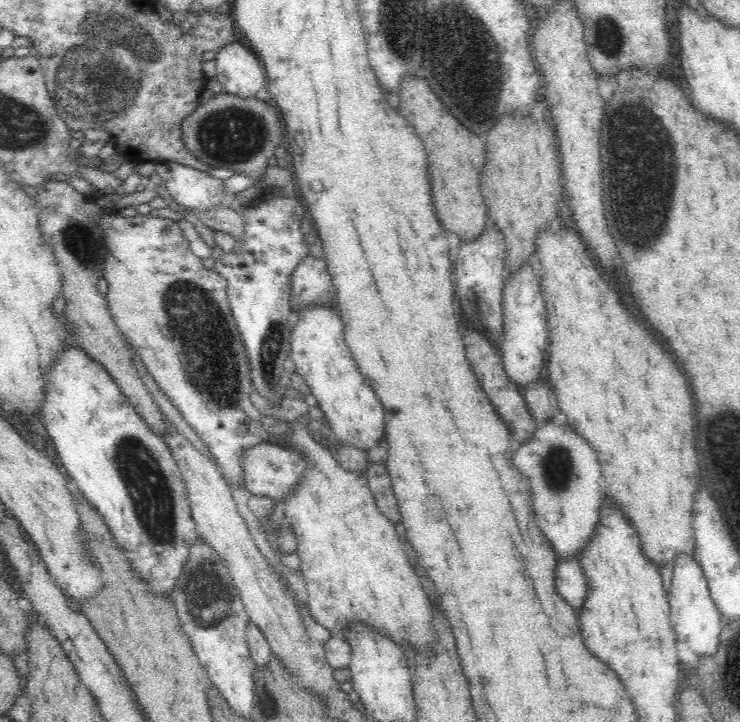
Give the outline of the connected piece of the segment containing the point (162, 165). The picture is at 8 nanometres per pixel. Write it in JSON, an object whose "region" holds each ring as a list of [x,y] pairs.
{"region":[[[157,161],[155,171],[161,176],[161,182],[172,195],[174,202],[186,210],[206,210],[225,202],[223,180],[204,171],[185,166],[178,161]]]}

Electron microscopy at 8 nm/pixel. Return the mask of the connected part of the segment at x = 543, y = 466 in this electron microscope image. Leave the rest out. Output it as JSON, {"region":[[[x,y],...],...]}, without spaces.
{"region":[[[548,419],[538,424],[532,438],[514,450],[513,464],[527,478],[538,526],[557,558],[572,555],[579,558],[599,522],[602,504],[608,502],[600,484],[600,464],[590,444],[568,423],[560,426]]]}

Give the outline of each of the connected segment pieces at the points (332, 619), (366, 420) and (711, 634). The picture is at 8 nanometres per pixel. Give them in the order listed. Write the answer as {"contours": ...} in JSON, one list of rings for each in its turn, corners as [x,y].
{"contours":[[[[308,414],[301,415],[294,419],[291,423],[294,424],[294,428],[288,429],[281,437],[278,438],[279,442],[282,442],[292,451],[299,452],[306,460],[307,467],[305,473],[299,478],[297,485],[293,486],[293,489],[288,493],[288,498],[285,500],[285,517],[292,523],[297,536],[298,546],[296,552],[300,559],[300,568],[303,578],[305,580],[305,587],[307,590],[307,605],[310,609],[310,614],[314,617],[314,621],[319,625],[326,627],[330,630],[330,634],[343,634],[345,628],[348,625],[353,625],[356,621],[362,621],[364,625],[370,625],[370,627],[376,627],[380,633],[392,637],[393,640],[401,647],[406,644],[407,646],[414,647],[416,651],[429,651],[434,644],[436,644],[436,638],[433,635],[431,629],[432,611],[431,602],[428,599],[427,588],[420,586],[424,584],[420,578],[416,578],[416,573],[412,572],[412,565],[408,562],[408,557],[404,554],[405,548],[402,545],[402,539],[398,537],[396,529],[394,529],[394,523],[390,519],[386,518],[381,510],[377,508],[372,491],[369,489],[367,483],[367,471],[350,471],[345,470],[334,458],[335,448],[325,448],[320,446],[316,440],[313,440],[313,436],[309,434],[309,424],[311,418]]],[[[306,305],[298,310],[298,321],[291,328],[291,359],[296,365],[298,373],[312,391],[312,395],[318,400],[318,408],[324,413],[324,425],[326,432],[333,432],[338,439],[338,446],[350,444],[363,450],[375,447],[385,435],[385,410],[376,397],[373,389],[364,381],[360,370],[354,362],[348,348],[342,317],[332,305]]],[[[678,553],[673,560],[673,574],[668,597],[670,625],[676,633],[676,638],[686,640],[692,651],[699,656],[713,655],[720,644],[721,614],[712,602],[708,581],[694,554]]]]}

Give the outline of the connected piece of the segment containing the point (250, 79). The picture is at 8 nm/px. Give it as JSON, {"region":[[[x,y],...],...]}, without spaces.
{"region":[[[232,41],[217,50],[215,56],[216,74],[223,92],[238,97],[263,95],[266,89],[265,69],[256,53],[240,42]]]}

